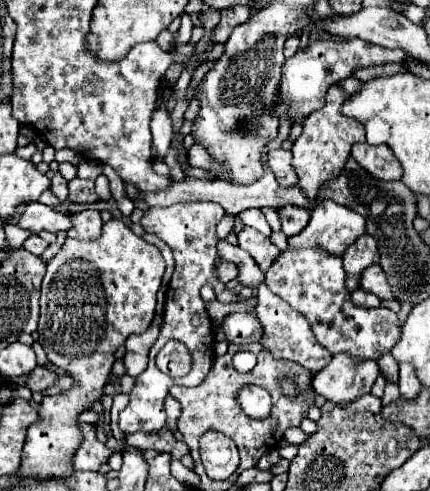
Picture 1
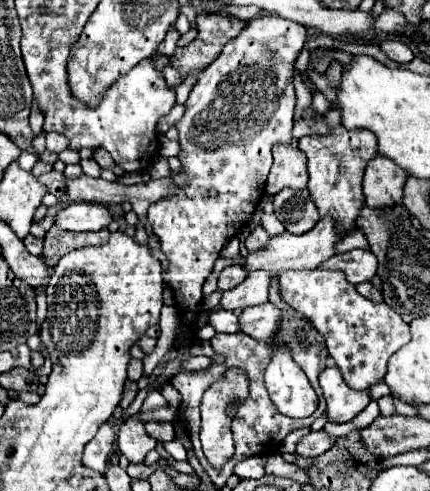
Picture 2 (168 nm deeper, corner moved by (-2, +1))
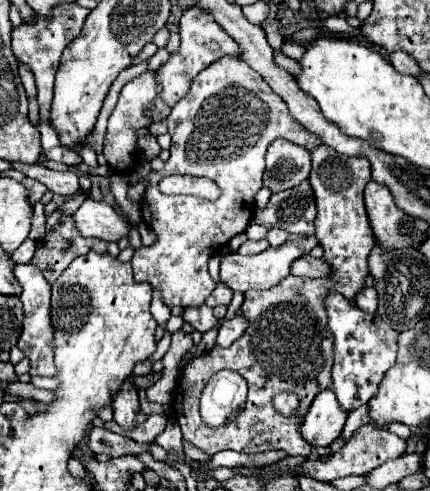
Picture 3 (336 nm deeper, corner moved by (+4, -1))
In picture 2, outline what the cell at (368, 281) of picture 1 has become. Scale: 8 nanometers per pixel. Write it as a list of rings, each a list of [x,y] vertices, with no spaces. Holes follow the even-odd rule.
[[[350,250],[344,254],[332,256],[320,268],[342,270],[350,284],[360,284],[360,282],[372,280],[372,276],[376,274],[376,266],[378,266],[376,256],[370,250]]]

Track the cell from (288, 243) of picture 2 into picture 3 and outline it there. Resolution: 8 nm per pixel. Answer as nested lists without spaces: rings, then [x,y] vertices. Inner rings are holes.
[[[292,234],[292,238],[286,242],[286,246],[280,248],[268,248],[264,254],[256,254],[256,256],[240,256],[238,252],[228,254],[226,258],[222,258],[220,262],[220,282],[224,282],[228,288],[232,288],[234,292],[248,292],[248,290],[264,290],[270,286],[276,286],[284,276],[290,274],[290,264],[308,254],[314,246],[318,246],[316,236],[296,236]]]

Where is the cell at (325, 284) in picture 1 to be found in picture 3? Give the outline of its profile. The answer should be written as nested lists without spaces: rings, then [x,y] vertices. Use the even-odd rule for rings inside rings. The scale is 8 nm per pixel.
[[[328,294],[326,298],[328,326],[334,336],[334,366],[332,366],[332,390],[342,410],[352,412],[362,404],[368,404],[378,394],[378,384],[396,362],[398,332],[392,330],[378,314],[362,312],[340,294]]]

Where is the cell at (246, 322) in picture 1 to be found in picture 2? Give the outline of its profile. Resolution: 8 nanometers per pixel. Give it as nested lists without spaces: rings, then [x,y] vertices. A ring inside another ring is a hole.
[[[216,310],[210,314],[208,322],[214,326],[216,332],[226,332],[226,334],[236,334],[240,332],[240,322],[234,312],[228,310]]]

